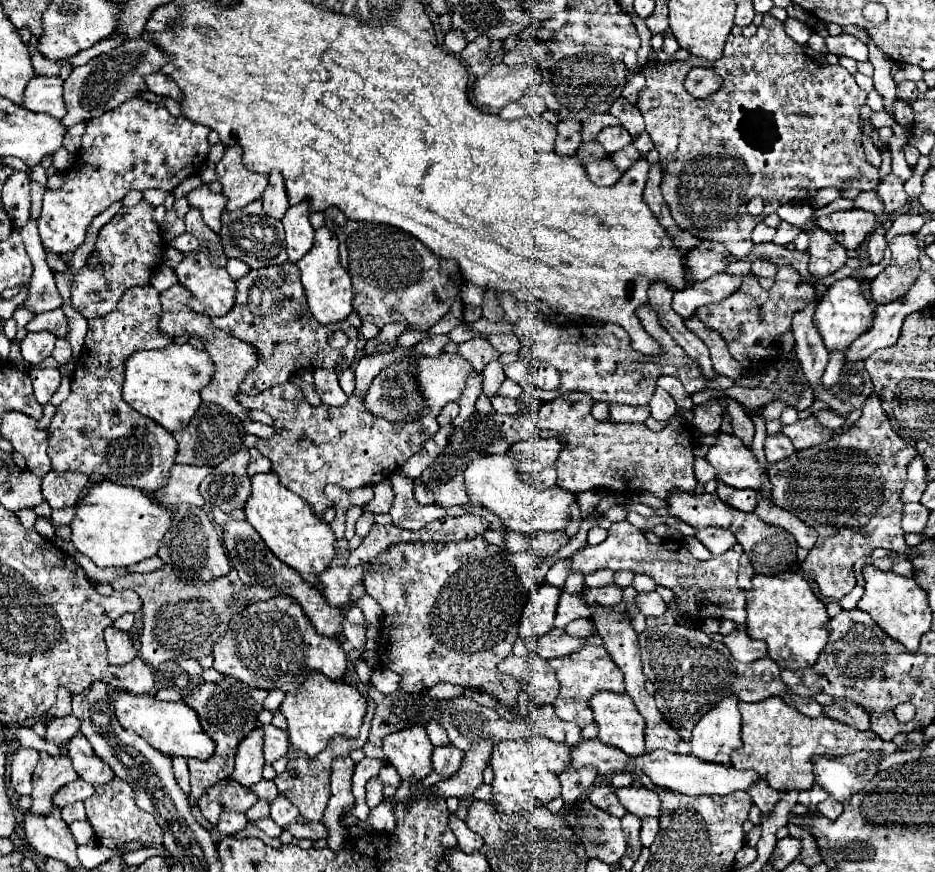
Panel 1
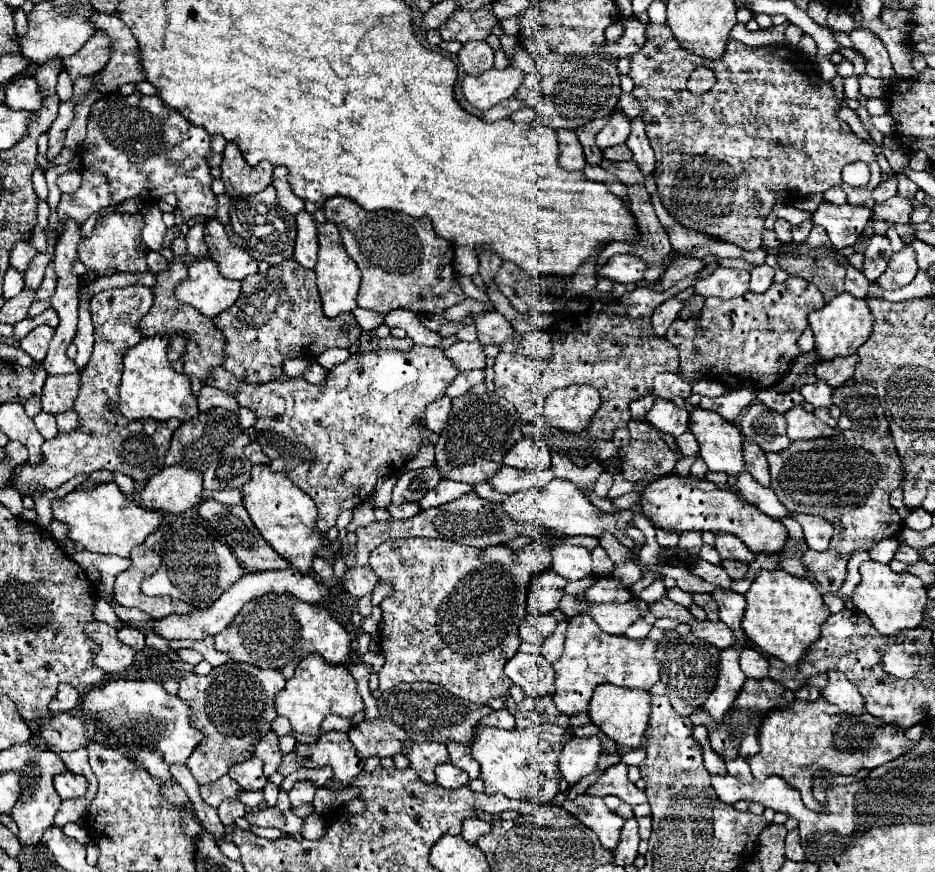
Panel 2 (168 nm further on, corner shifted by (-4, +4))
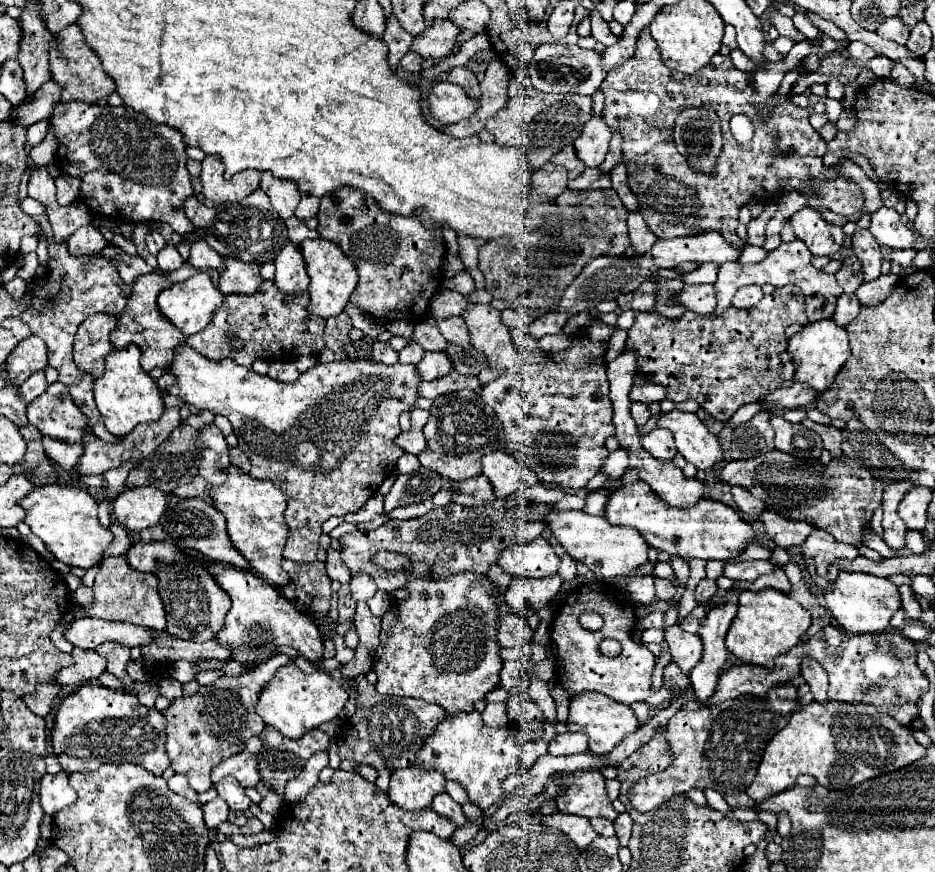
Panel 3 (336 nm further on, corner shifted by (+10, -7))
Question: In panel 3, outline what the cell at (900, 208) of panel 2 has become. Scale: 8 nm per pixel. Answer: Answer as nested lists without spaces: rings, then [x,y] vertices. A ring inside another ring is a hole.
[[[868,228],[856,230],[852,236],[852,250],[858,256],[858,260],[862,262],[862,270],[864,270],[864,280],[874,280],[880,276],[880,262],[882,262],[882,254],[880,254],[880,244],[876,242],[876,238],[868,232]]]

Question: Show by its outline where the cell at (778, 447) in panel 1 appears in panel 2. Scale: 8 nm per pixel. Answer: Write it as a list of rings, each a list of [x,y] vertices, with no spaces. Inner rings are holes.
[[[754,407],[752,411],[748,409],[740,417],[740,431],[744,437],[748,437],[752,443],[756,443],[762,451],[784,451],[790,441],[786,437],[786,419],[784,415],[764,409],[764,407]]]

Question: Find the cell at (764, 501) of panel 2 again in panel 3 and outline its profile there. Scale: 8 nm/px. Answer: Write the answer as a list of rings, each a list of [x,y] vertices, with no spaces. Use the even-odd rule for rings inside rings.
[[[764,510],[758,518],[764,528],[766,534],[774,540],[776,546],[780,548],[792,548],[792,546],[800,546],[806,536],[812,532],[812,524],[810,522],[798,522],[798,520],[786,520],[780,514],[772,512],[772,510]]]

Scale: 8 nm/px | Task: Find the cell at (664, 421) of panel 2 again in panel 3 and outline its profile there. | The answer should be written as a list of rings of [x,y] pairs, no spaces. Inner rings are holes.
[[[654,428],[648,434],[640,434],[640,442],[652,456],[656,456],[660,460],[672,460],[676,454],[674,438],[668,430]]]

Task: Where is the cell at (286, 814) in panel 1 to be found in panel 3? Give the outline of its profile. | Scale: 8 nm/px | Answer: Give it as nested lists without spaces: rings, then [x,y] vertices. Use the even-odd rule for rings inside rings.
[[[322,752],[314,754],[306,762],[304,770],[294,780],[290,780],[286,784],[286,788],[284,788],[284,802],[300,802],[302,798],[306,798],[306,794],[318,782],[318,774],[320,774],[320,770],[324,766],[328,766],[328,754],[322,754]]]

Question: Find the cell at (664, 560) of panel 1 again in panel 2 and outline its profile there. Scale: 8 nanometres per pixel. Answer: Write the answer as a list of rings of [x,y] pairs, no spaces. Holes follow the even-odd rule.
[[[552,543],[552,569],[566,579],[584,579],[592,571],[590,551],[584,547]]]

